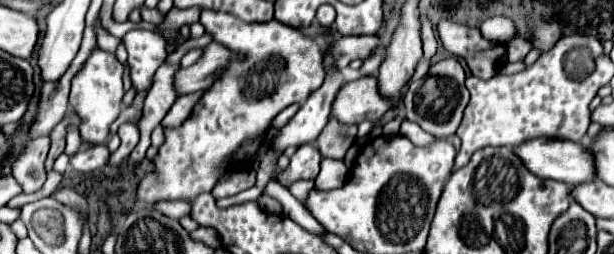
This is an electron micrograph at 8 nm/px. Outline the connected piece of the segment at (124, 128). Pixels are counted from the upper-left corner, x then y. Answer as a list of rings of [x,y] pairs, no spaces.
[[[126,122],[118,128],[118,136],[122,138],[122,148],[118,148],[110,158],[108,158],[108,166],[118,166],[122,158],[130,155],[139,141],[139,129],[132,122]]]

